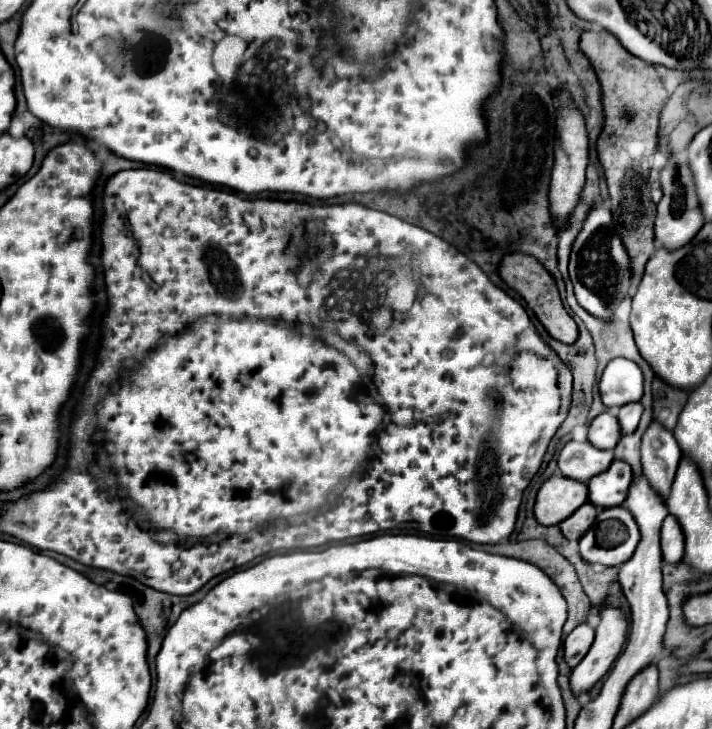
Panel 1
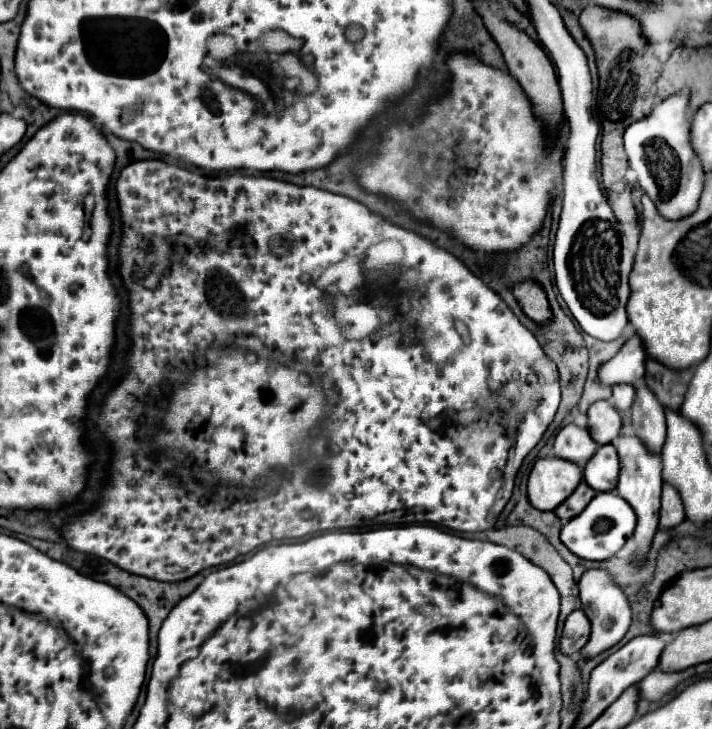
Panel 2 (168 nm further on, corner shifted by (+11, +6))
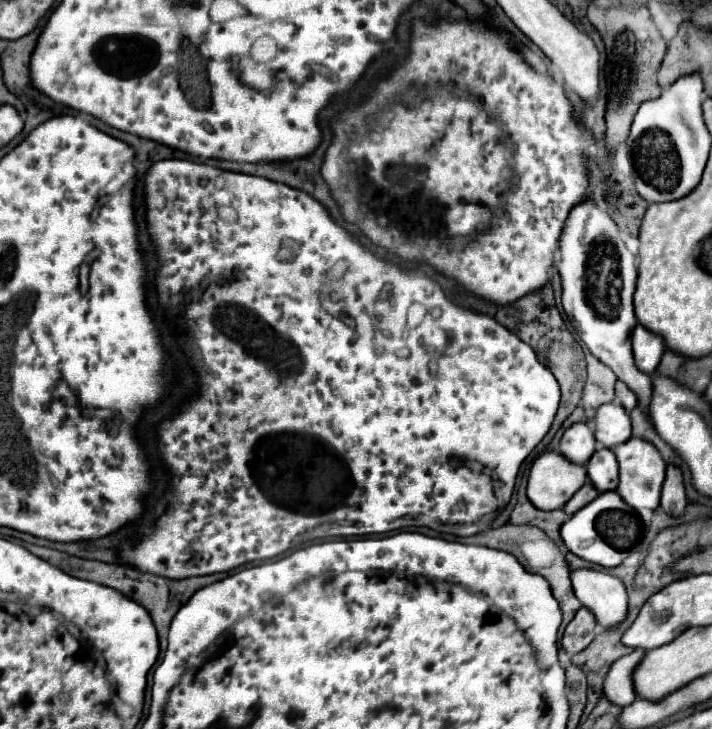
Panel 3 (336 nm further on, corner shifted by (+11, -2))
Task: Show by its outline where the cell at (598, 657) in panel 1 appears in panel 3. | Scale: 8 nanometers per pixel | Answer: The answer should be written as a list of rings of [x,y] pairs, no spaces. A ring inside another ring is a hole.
[[[574,570],[570,574],[576,598],[596,616],[600,630],[620,626],[628,616],[628,596],[620,578],[600,570]]]

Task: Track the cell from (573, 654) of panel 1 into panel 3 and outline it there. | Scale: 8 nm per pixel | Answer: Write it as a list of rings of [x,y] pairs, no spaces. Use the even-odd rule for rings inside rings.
[[[580,608],[576,612],[574,620],[564,630],[562,648],[570,654],[582,652],[594,640],[594,630],[596,630],[596,620],[594,620],[592,612],[586,608]]]

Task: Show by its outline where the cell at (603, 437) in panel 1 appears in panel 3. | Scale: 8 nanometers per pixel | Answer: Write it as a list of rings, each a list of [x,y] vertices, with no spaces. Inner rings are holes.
[[[610,402],[600,406],[596,410],[594,422],[596,422],[594,436],[606,448],[614,448],[630,438],[630,418],[618,404]]]

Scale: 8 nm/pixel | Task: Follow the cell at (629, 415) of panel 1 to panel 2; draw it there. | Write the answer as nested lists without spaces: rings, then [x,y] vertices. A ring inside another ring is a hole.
[[[616,384],[610,402],[612,402],[618,410],[630,408],[632,402],[634,402],[634,386],[630,386],[630,384]]]

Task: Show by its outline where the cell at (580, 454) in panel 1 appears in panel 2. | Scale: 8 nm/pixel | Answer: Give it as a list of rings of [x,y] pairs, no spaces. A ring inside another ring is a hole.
[[[568,424],[556,436],[554,456],[560,456],[564,460],[572,460],[574,464],[580,464],[580,468],[584,468],[586,462],[596,452],[596,448],[598,448],[598,444],[590,438],[588,428]]]

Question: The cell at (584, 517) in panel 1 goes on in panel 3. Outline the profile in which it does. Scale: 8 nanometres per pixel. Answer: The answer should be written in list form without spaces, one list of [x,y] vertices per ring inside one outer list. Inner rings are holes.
[[[586,482],[586,484],[584,484],[568,502],[566,502],[564,512],[566,512],[568,516],[572,516],[574,512],[578,512],[578,510],[584,508],[586,504],[590,504],[596,496],[598,496],[598,492],[594,492],[594,486],[592,486],[590,482]]]

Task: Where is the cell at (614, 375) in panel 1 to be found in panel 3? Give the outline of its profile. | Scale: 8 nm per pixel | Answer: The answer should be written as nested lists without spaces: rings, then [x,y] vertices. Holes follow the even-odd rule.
[[[638,324],[632,332],[632,350],[634,350],[636,368],[640,368],[640,372],[644,372],[644,374],[652,374],[656,370],[666,346],[660,336],[648,332],[644,326]]]

